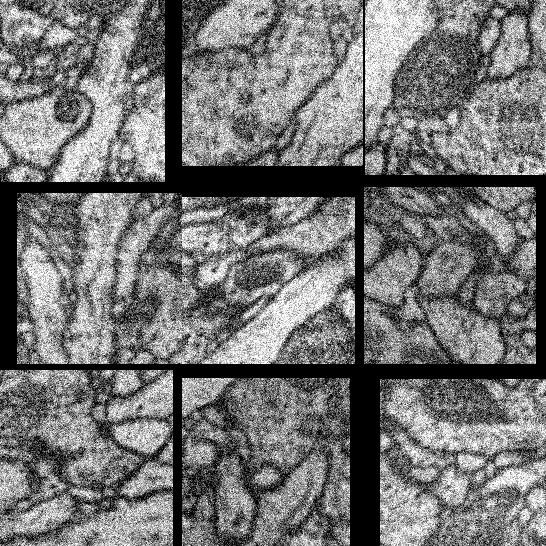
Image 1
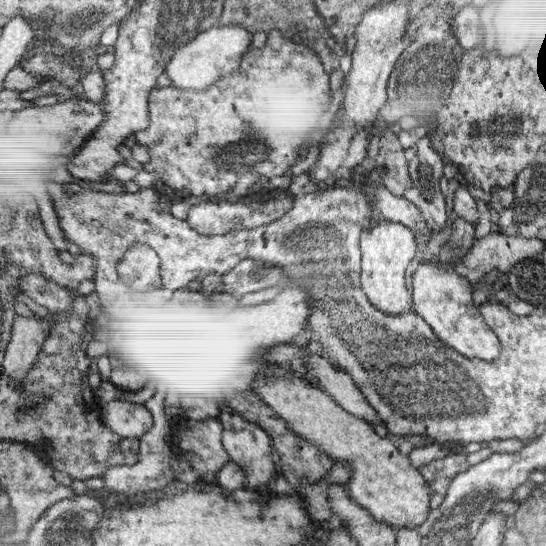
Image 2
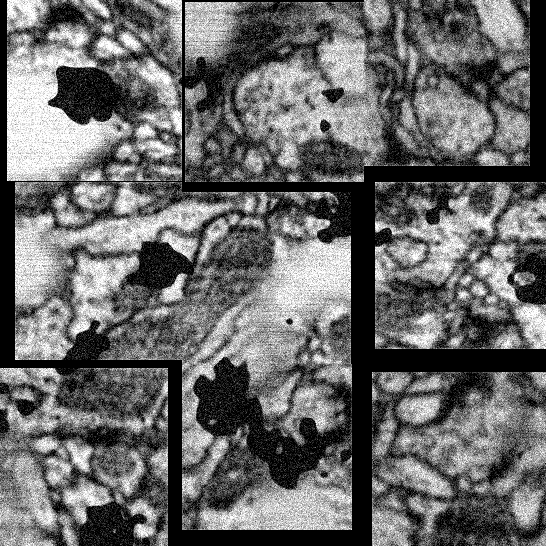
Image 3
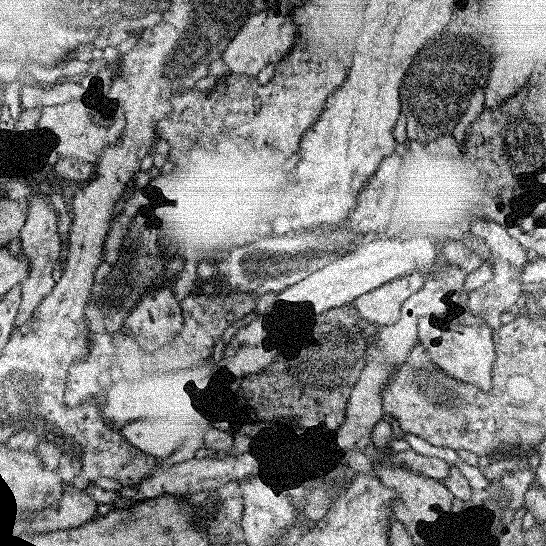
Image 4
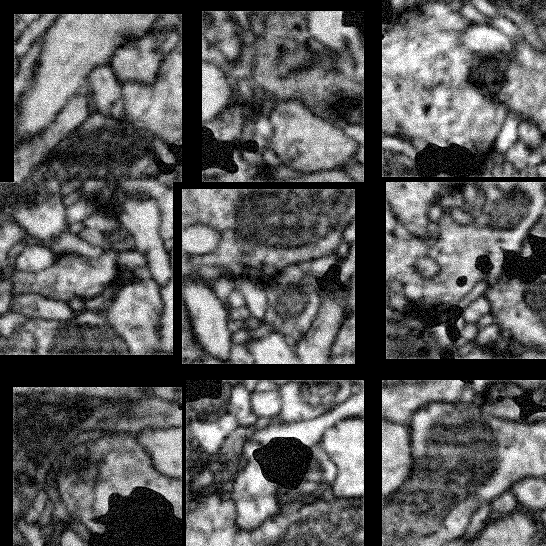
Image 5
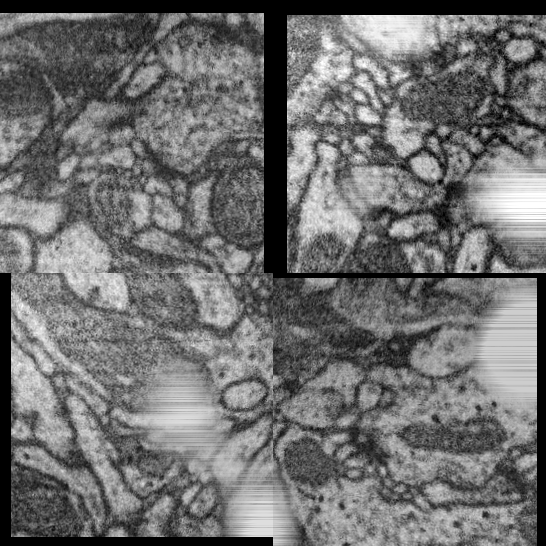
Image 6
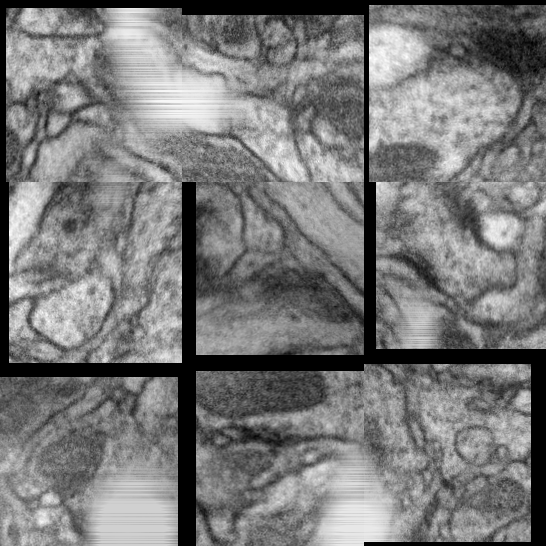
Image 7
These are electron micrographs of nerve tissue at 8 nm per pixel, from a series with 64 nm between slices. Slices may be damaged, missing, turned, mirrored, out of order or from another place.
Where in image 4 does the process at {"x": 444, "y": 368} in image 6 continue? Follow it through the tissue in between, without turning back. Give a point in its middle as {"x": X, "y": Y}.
{"x": 268, "y": 37}

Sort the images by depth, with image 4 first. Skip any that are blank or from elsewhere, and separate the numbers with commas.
4, 1, 2, 7, 3, 5, 6

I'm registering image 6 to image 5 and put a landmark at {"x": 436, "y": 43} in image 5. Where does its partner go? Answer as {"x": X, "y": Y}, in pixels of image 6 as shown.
{"x": 195, "y": 70}

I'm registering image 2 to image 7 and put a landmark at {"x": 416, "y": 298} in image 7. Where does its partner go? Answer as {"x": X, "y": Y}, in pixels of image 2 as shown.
{"x": 30, "y": 481}

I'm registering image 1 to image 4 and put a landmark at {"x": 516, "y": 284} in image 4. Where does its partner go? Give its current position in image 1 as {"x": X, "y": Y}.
{"x": 524, "y": 272}

